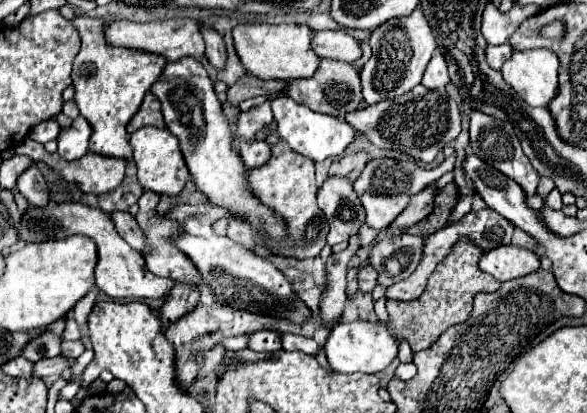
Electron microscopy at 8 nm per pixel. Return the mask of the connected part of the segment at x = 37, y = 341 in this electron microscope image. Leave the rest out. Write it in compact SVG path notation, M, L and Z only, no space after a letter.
M43 332L41 336L37 336L25 344L21 354L27 356L31 362L59 356L61 354L61 338L57 338L53 332Z

